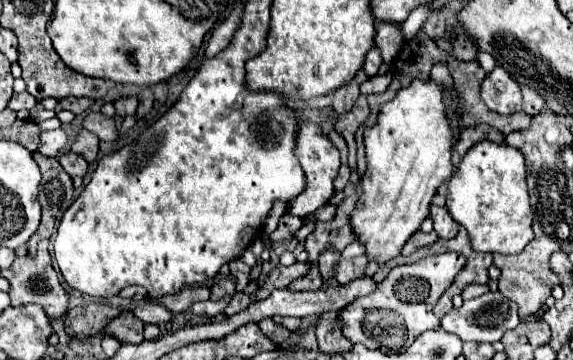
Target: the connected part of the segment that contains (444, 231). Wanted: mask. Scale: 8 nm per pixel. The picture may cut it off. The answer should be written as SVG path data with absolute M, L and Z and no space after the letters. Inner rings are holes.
M432 206L432 208L430 208L430 218L432 218L434 230L436 230L436 234L438 234L440 238L450 240L450 238L454 238L454 236L458 234L458 228L460 228L460 226L450 218L450 214L448 214L446 208Z

